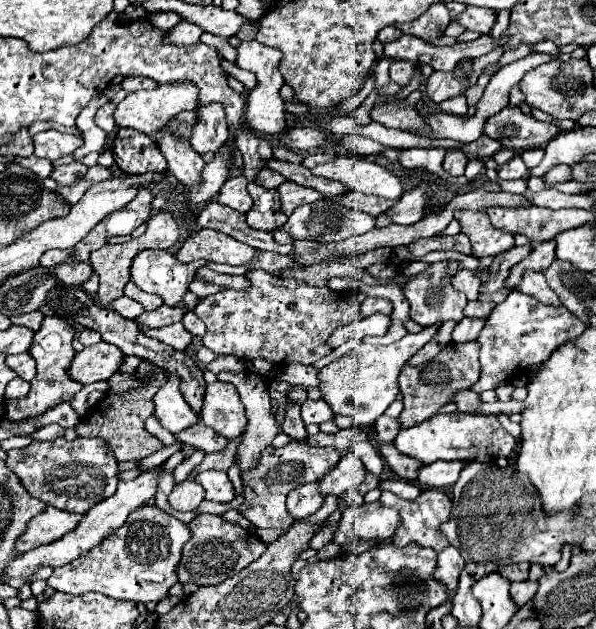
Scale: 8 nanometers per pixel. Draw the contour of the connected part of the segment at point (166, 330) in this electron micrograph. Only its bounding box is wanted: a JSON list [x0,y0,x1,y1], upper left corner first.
[139,322,195,352]

